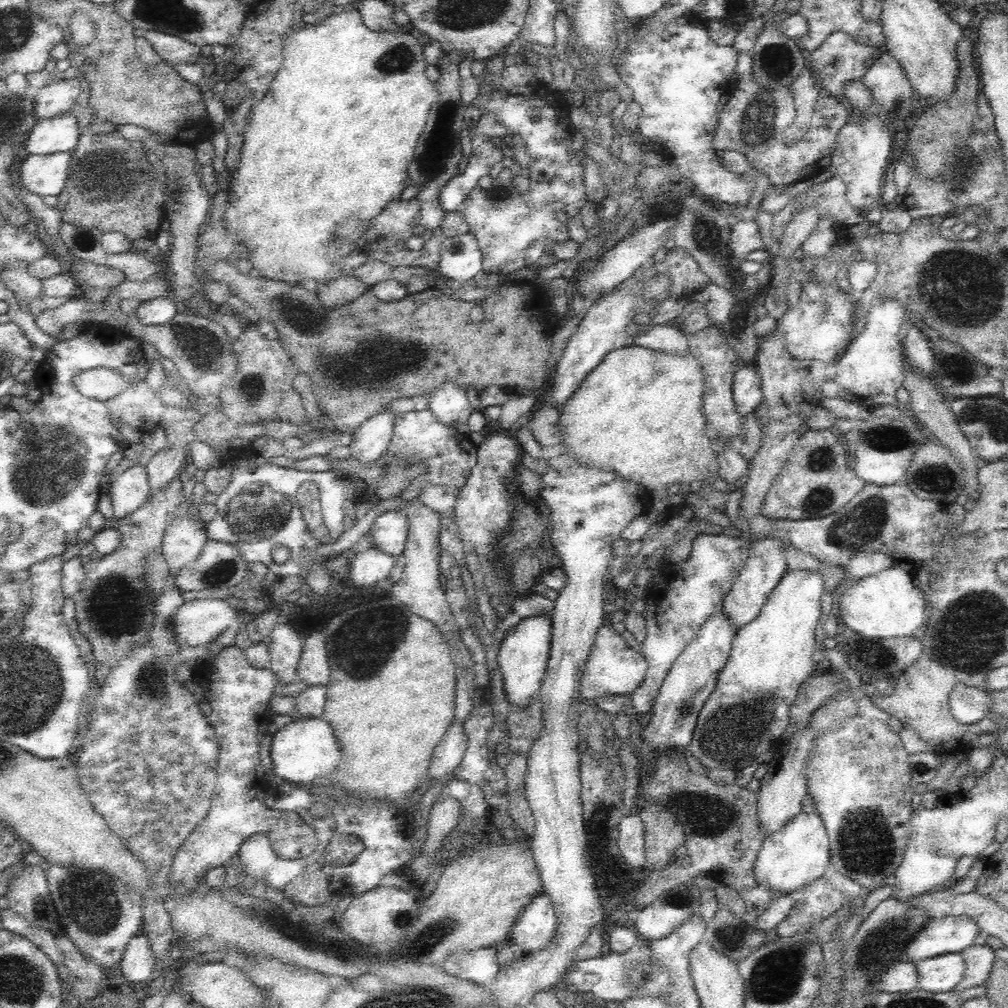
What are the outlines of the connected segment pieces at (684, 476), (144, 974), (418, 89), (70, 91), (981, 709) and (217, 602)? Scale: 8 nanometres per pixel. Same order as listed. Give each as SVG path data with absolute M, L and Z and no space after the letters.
M628 344L623 348L611 351L607 356L584 378L581 386L572 394L571 398L560 407L560 419L558 422L558 431L560 434L560 446L562 452L568 453L574 461L588 465L596 469L612 471L620 477L634 481L639 485L645 486L652 497L652 507L663 513L667 513L670 507L670 496L668 488L678 482L692 483L695 480L708 479L712 473L713 463L716 462L716 441L709 432L706 418L703 416L703 389L704 374L699 366L698 360L692 353L686 353L684 356L675 356L675 354L662 353L642 347L636 347L634 344Z
M133 936L120 963L122 974L130 985L140 987L142 984L148 984L148 978L155 968L155 958L148 937Z
M350 10L350 12L342 12L342 14L332 14L328 18L318 19L314 24L305 24L304 28L297 30L292 33L283 44L283 63L280 70L275 74L274 80L270 83L269 90L264 95L264 98L259 102L254 104L254 108L250 110L248 114L248 120L244 124L244 138L242 144L242 150L240 152L239 162L236 171L231 175L231 182L229 186L228 203L226 205L226 211L223 214L222 223L226 225L226 229L230 230L230 233L234 234L234 237L238 237L240 244L245 245L245 250L249 253L248 259L252 262L253 268L256 268L260 272L259 276L263 276L267 279L272 279L275 281L289 282L289 283L299 283L304 278L312 278L318 283L325 283L332 281L339 276L352 274L351 270L344 271L343 262L346 256L354 254L357 250L354 247L354 242L358 238L364 236L364 232L367 230L367 226L376 218L378 214L386 208L389 202L395 201L402 194L402 191L410 184L408 177L408 166L413 161L414 151L416 145L418 144L419 136L423 133L423 128L425 127L427 116L429 115L429 110L431 106L438 100L439 97L439 84L436 81L430 81L426 77L426 67L428 64L424 60L422 55L423 47L425 45L424 39L419 39L411 32L404 30L382 30L382 32L374 32L368 30L368 28L363 24L362 16L356 12L356 10Z
M80 76L74 79L59 78L56 82L34 91L32 96L36 118L47 119L72 111L81 92L80 81Z
M958 682L949 696L950 710L963 725L971 725L984 718L993 702L992 692Z
M219 598L185 600L174 614L178 651L186 647L205 646L236 621L238 612L227 601Z

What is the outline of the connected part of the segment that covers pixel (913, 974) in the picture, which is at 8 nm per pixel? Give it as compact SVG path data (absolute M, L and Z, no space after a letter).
M912 961L894 962L886 969L881 973L880 980L876 982L878 990L886 993L908 992L918 987L917 966Z

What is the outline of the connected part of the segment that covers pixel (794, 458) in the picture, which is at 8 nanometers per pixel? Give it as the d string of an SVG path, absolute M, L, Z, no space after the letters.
M808 430L792 446L764 500L761 514L770 518L802 520L841 510L865 485L848 465L848 448L835 430Z

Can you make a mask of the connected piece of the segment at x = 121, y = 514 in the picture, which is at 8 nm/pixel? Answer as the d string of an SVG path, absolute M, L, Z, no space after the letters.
M137 464L112 476L108 494L111 496L114 518L123 519L132 514L151 494L146 466Z

